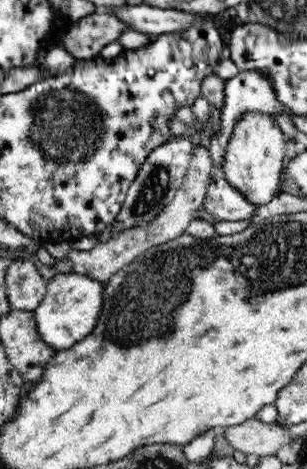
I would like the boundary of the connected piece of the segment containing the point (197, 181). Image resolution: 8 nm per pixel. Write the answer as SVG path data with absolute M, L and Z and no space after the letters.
M203 144L195 145L183 185L177 189L177 193L171 199L171 203L164 207L153 221L141 227L124 229L119 235L111 238L109 241L98 242L96 246L88 251L71 248L67 258L71 259L78 270L87 274L89 278L106 283L114 273L117 273L119 269L127 265L133 258L145 253L147 249L151 249L152 246L160 243L171 241L173 238L177 239L179 235L186 233L189 222L193 220L193 211L204 208L203 202L206 189L211 183L211 173L215 171L212 158L208 153L207 147L204 146Z

